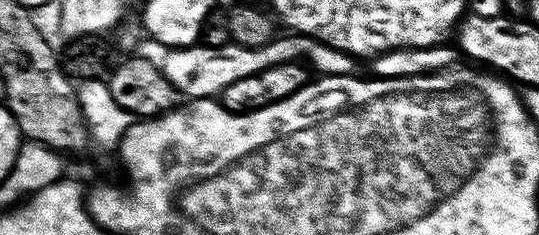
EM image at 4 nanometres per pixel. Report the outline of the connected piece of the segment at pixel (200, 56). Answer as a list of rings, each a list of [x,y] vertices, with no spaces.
[[[288,32],[288,35],[278,36],[270,44],[265,46],[250,47],[227,44],[219,50],[216,46],[200,46],[193,44],[183,48],[168,48],[164,55],[158,58],[159,65],[165,74],[173,80],[179,80],[179,89],[184,90],[192,100],[208,100],[219,95],[234,80],[242,80],[251,74],[261,74],[272,66],[287,66],[289,64],[307,64],[313,66],[320,76],[352,76],[357,73],[357,59],[347,54],[345,50],[339,50],[322,42],[319,38],[313,38],[310,34]]]

